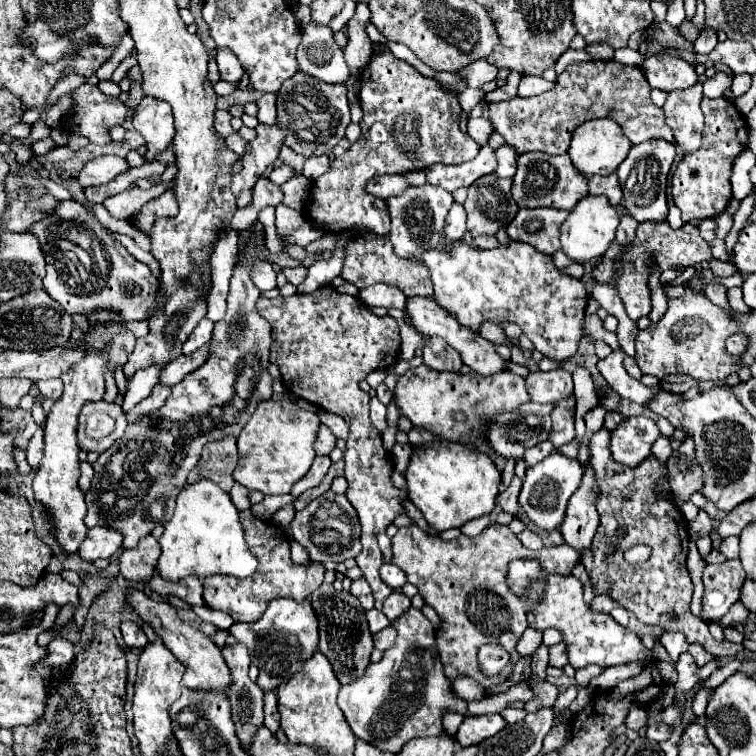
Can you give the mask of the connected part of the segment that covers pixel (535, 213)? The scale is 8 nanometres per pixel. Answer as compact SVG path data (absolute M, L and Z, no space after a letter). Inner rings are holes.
M524 208L518 210L516 218L508 224L506 232L510 238L528 242L544 254L554 254L558 250L560 224L566 220L566 210L556 208Z

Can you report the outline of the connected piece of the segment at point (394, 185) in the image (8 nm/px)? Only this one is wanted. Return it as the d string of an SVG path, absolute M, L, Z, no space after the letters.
M378 176L366 184L366 190L378 198L390 198L408 190L408 180L404 176Z

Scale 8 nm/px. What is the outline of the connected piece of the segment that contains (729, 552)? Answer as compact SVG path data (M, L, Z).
M728 536L722 540L720 552L726 556L726 560L738 558L738 536Z

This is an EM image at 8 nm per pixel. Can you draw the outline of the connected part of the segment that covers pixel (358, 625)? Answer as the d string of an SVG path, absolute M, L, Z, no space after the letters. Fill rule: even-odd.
M322 584L310 598L310 604L318 618L320 630L320 652L330 660L338 680L342 684L350 684L358 680L366 666L370 664L370 652L374 650L372 634L366 626L366 610L360 606L360 600L350 592L338 592L332 584Z

